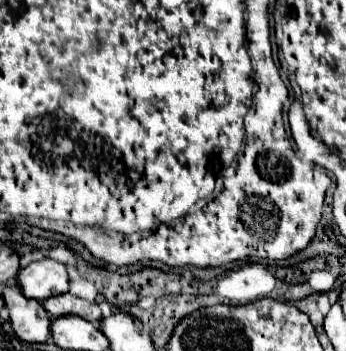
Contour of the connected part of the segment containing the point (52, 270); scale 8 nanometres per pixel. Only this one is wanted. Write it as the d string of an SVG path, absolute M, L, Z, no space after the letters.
M42 259L22 267L16 275L16 283L22 295L42 301L68 291L68 271L66 265L56 259Z

